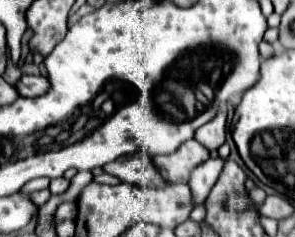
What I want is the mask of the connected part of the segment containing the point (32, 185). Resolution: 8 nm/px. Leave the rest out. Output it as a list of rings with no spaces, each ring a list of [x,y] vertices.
[[[47,177],[37,178],[29,181],[27,184],[25,184],[21,191],[24,193],[32,193],[34,191],[42,190],[45,188],[48,188],[50,184],[50,179]]]

